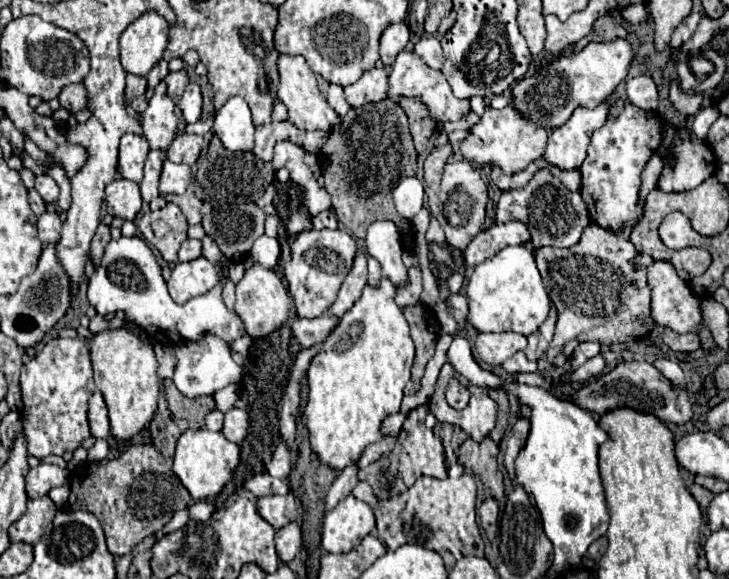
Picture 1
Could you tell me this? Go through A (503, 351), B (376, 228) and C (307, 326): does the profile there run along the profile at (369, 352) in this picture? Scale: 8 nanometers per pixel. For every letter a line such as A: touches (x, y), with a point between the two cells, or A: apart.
A: apart
B: touches (390, 281)
C: touches (332, 331)

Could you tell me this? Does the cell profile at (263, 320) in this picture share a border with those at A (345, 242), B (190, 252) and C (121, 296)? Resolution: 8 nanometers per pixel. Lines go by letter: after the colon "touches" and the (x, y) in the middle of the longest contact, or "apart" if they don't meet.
A: touches (289, 295)
B: apart
C: touches (242, 321)

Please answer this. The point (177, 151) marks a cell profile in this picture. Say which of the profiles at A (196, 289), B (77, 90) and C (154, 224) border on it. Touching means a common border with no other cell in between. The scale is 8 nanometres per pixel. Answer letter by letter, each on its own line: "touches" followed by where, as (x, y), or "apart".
A: apart
B: apart
C: apart

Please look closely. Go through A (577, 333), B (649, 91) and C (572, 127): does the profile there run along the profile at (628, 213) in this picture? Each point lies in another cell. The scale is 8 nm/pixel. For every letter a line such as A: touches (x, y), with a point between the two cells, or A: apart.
A: touches (605, 228)
B: touches (639, 106)
C: touches (589, 143)

